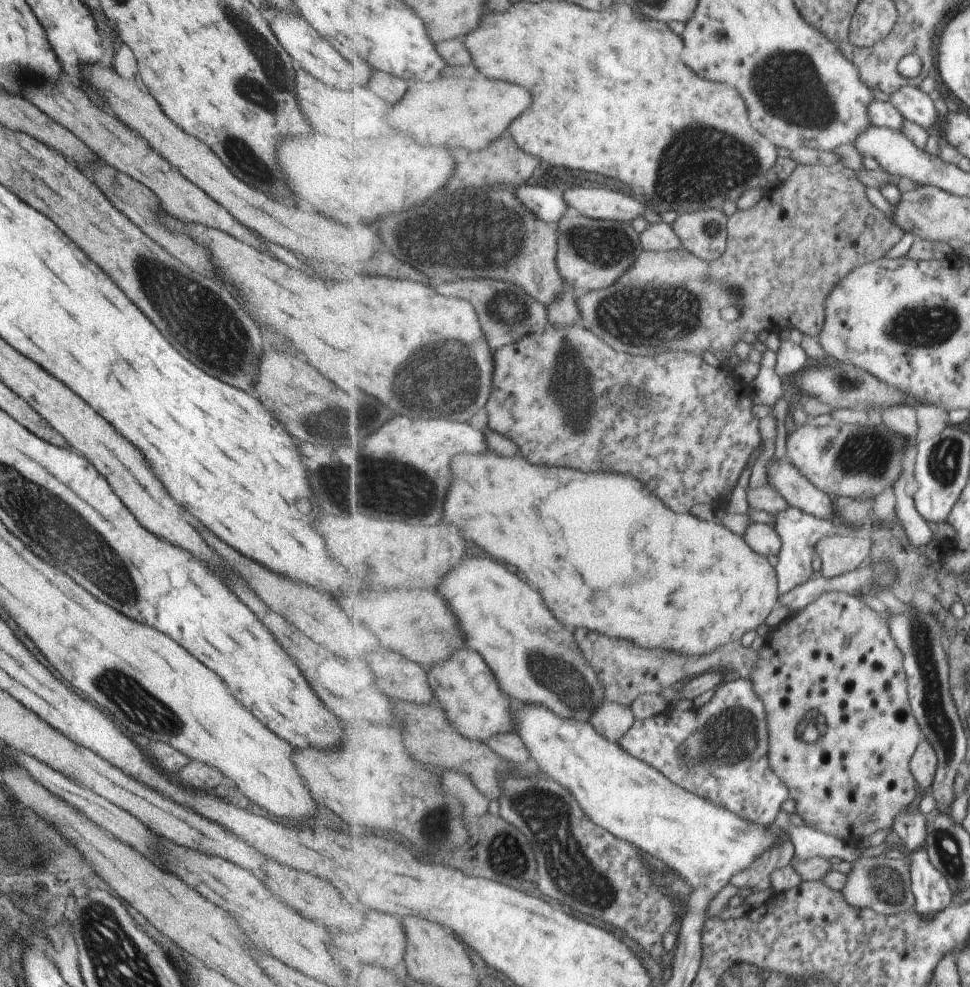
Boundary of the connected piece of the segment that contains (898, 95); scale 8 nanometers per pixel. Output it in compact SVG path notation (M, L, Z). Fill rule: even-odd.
M912 85L903 86L890 96L890 102L897 106L897 110L907 118L907 121L919 125L927 132L935 128L939 122L939 114L933 101L921 88Z

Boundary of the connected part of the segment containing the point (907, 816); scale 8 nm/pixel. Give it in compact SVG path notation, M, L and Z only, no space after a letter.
M903 810L892 829L897 833L909 854L925 848L928 832L925 829L925 816L919 810Z

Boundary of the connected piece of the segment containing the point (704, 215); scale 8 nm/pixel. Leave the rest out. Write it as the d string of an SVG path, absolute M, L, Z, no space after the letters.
M721 209L680 213L672 228L681 238L682 249L705 261L721 259L729 250L729 214Z

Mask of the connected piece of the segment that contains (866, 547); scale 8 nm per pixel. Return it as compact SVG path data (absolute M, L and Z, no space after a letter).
M842 533L831 535L817 544L816 556L822 563L822 576L839 577L839 574L857 570L869 561L871 541L866 535L852 537Z

